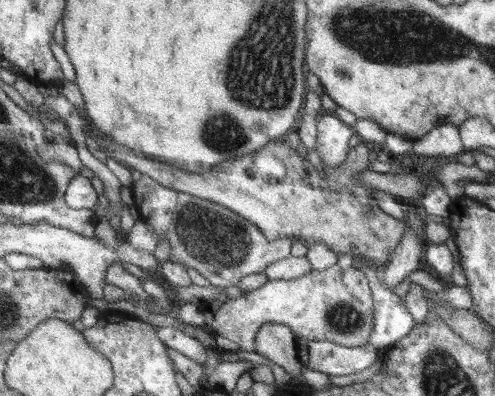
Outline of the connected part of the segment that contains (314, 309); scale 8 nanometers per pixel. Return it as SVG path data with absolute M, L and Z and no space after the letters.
M338 264L329 269L319 271L311 269L309 275L289 280L268 280L259 289L244 291L237 298L227 296L224 288L218 288L217 296L212 301L202 301L199 309L206 313L204 323L221 337L234 341L243 351L256 351L256 335L260 328L270 324L281 324L289 327L297 338L313 340L332 340L343 347L359 347L369 343L372 326L373 295L371 285L365 273L359 267L352 266L347 270Z

